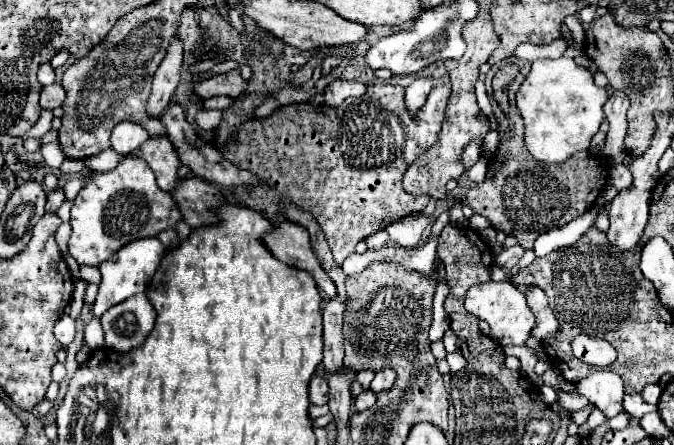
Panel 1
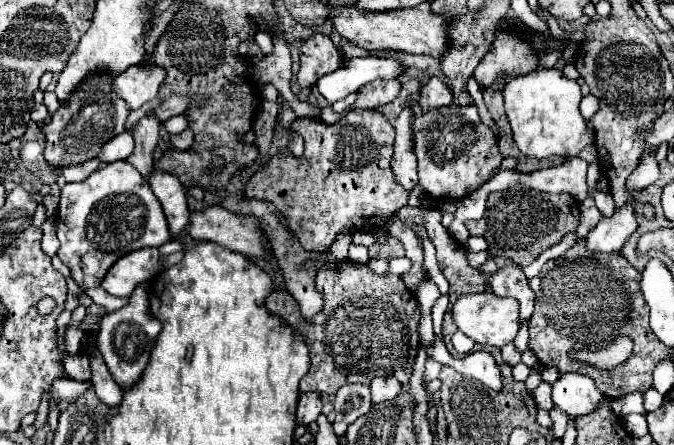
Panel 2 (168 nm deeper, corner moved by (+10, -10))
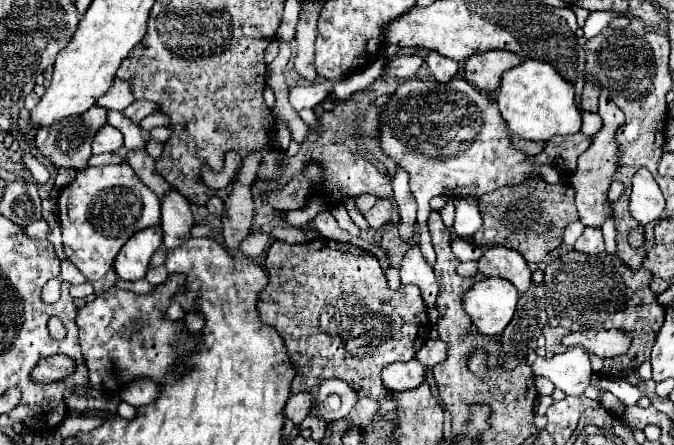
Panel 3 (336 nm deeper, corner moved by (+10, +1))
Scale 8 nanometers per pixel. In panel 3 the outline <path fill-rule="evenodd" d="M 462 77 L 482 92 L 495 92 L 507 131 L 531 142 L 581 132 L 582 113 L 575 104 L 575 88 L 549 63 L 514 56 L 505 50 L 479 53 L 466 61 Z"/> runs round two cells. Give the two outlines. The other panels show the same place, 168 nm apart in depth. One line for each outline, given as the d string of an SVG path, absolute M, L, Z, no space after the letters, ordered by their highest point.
M505 50L479 53L466 61L462 77L482 92L498 92L502 76L519 65L521 58Z
M526 59L509 69L502 76L501 85L495 93L499 112L506 121L507 131L531 142L546 142L553 136L567 136L581 132L582 113L575 104L575 88L572 83L565 81L564 77L549 63L543 61Z

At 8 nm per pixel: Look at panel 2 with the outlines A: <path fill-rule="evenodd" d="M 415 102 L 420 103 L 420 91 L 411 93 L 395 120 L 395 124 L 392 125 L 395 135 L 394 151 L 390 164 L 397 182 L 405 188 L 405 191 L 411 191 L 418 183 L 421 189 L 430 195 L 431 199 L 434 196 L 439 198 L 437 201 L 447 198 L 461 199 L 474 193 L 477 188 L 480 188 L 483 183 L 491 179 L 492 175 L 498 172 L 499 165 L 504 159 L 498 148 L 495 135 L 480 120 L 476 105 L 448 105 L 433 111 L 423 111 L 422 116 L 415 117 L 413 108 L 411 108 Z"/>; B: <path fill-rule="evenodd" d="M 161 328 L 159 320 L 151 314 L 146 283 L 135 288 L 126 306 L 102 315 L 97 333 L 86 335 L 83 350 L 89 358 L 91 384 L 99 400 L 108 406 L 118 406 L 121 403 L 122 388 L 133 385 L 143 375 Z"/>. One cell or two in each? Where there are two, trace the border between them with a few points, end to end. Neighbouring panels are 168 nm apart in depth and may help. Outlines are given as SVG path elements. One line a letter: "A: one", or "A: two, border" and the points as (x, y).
A: two, border (414, 116), (412, 124), (413, 149), (417, 162), (418, 182)
B: two, border (94, 335), (96, 347), (102, 356), (104, 364), (112, 378), (122, 387)

